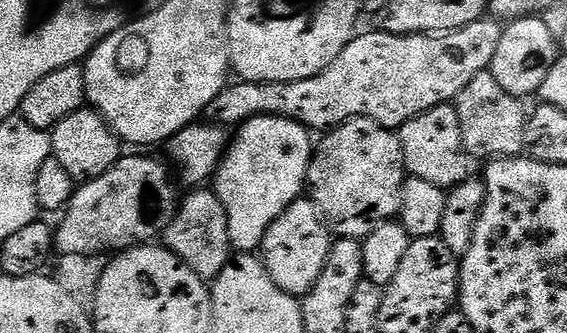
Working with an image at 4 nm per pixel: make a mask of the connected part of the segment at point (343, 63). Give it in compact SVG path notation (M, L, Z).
M493 19L441 35L391 35L372 29L368 35L356 34L333 62L313 77L288 83L232 82L213 97L205 115L228 129L258 115L288 119L315 133L326 133L351 119L371 119L385 128L398 129L423 111L457 99L477 73L490 68L502 32L502 24Z

